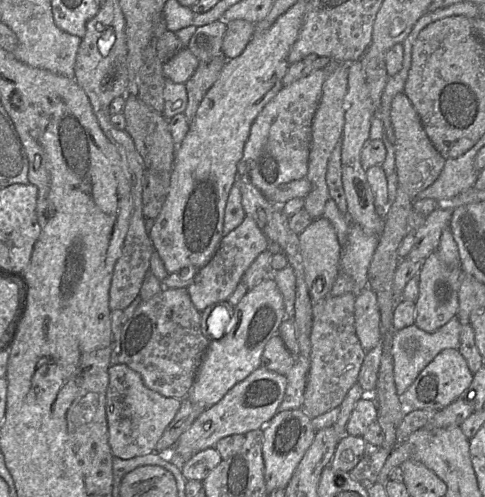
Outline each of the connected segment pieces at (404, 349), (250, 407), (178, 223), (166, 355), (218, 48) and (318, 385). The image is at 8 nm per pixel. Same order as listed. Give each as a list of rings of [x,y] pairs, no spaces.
[[[455,316],[432,333],[419,329],[415,324],[394,331],[391,354],[394,364],[394,381],[399,396],[412,385],[421,371],[443,350],[459,349],[461,323]]]
[[[259,366],[245,379],[235,384],[216,404],[205,409],[181,434],[173,451],[184,460],[198,452],[213,448],[221,438],[262,429],[277,413],[287,386],[286,376]]]
[[[298,1],[293,6],[291,6],[284,14],[282,14],[274,24],[266,29],[263,32],[254,33],[253,37],[243,50],[243,52],[231,59],[228,59],[226,64],[224,65],[217,81],[213,84],[213,86],[208,90],[202,99],[198,110],[196,112],[195,118],[192,122],[190,122],[189,130],[183,139],[183,141],[177,146],[177,150],[174,157],[173,168],[171,172],[171,182],[170,189],[167,195],[167,198],[163,204],[163,207],[155,219],[155,223],[151,230],[149,231],[149,237],[153,243],[154,250],[158,252],[161,259],[164,262],[165,268],[169,273],[174,273],[176,271],[181,270],[184,267],[194,266],[197,269],[204,267],[214,256],[217,251],[220,242],[223,238],[223,223],[224,223],[224,215],[226,203],[228,200],[229,193],[231,191],[232,186],[237,181],[239,162],[243,157],[243,150],[250,135],[251,126],[258,116],[258,114],[262,111],[265,105],[282,89],[283,87],[283,77],[286,74],[289,68],[288,62],[288,54],[298,38],[300,29],[303,24],[304,15],[308,6],[308,1]]]
[[[164,288],[163,290],[153,296],[148,301],[143,301],[141,299],[140,305],[137,307],[132,316],[125,322],[121,329],[121,350],[118,355],[118,362],[120,364],[126,364],[129,368],[136,371],[142,378],[143,383],[149,389],[161,394],[165,397],[172,397],[182,400],[186,398],[188,392],[190,391],[199,366],[201,364],[202,358],[209,346],[210,340],[203,334],[201,330],[201,312],[193,304],[191,297],[189,295],[187,288]]]
[[[219,19],[207,25],[197,27],[187,48],[197,57],[200,63],[207,62],[223,54],[222,43],[227,24],[228,22],[224,19]]]
[[[347,292],[338,296],[328,295],[324,301],[313,302],[311,352],[302,404],[302,409],[310,418],[317,417],[336,407],[340,407],[350,388],[358,382],[359,372],[366,352],[361,347],[355,332],[355,296],[353,293]]]

